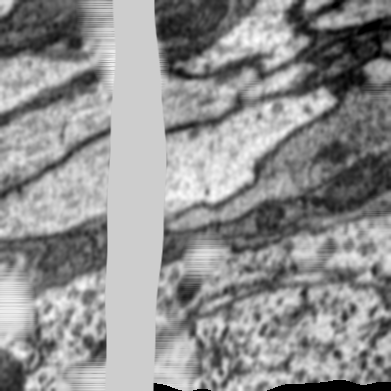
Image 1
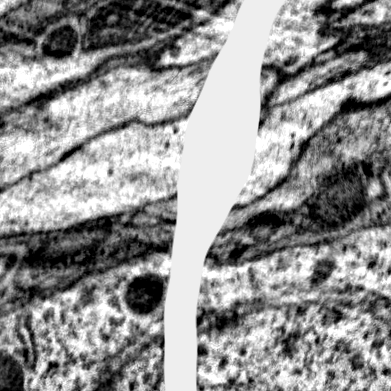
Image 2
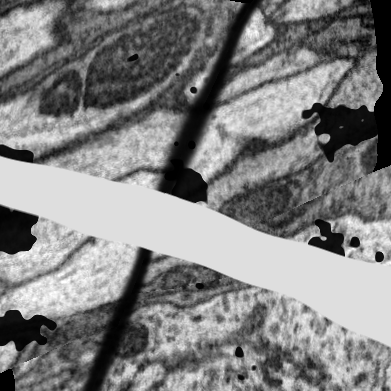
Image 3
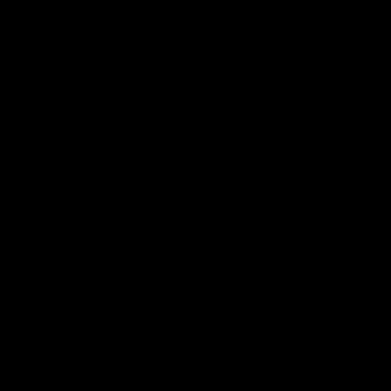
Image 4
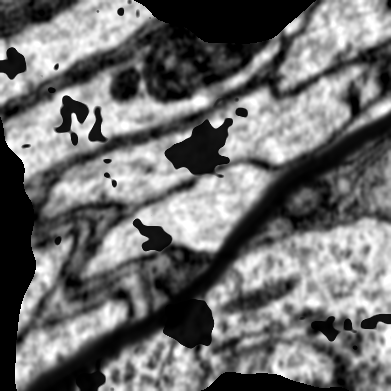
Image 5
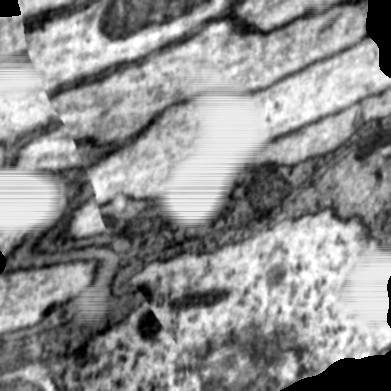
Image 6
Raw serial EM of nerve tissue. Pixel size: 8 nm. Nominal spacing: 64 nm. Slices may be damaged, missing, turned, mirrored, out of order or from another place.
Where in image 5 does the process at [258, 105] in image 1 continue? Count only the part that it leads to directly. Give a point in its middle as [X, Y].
[243, 205]

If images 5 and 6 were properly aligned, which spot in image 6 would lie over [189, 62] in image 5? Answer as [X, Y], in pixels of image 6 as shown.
[136, 12]

